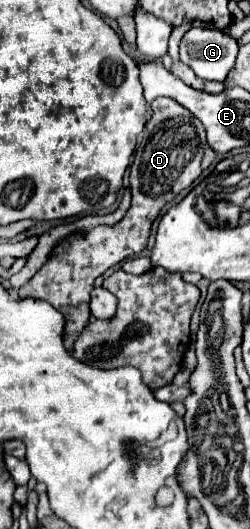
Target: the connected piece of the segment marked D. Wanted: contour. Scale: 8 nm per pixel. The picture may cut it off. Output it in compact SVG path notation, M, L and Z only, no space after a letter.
M156 98L150 104L150 120L144 126L134 152L130 168L132 206L126 216L116 226L98 226L90 232L76 232L58 242L48 262L20 288L20 298L46 300L64 314L64 346L68 352L72 352L76 338L90 320L90 292L94 288L94 280L108 268L120 264L128 256L140 254L146 248L152 222L162 206L172 202L200 176L204 142L206 130L198 118L172 98Z

